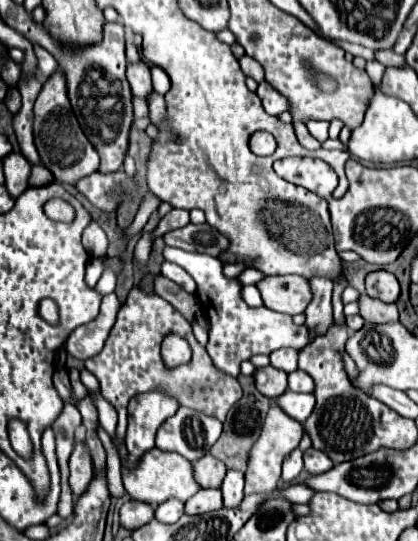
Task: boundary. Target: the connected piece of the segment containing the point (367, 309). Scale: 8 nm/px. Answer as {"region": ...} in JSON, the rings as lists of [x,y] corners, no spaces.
{"region":[[[369,295],[359,297],[359,315],[369,323],[399,321],[399,311],[395,305],[381,303],[379,299],[369,299]]]}

